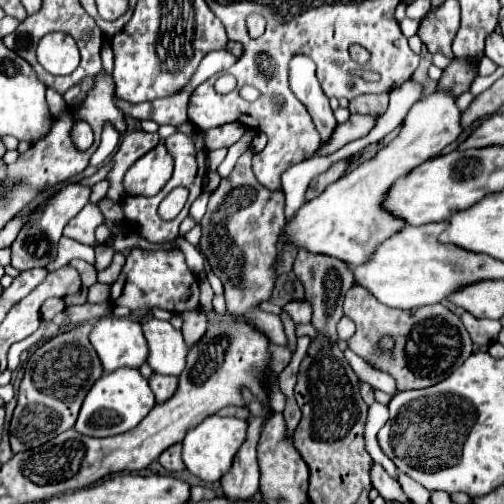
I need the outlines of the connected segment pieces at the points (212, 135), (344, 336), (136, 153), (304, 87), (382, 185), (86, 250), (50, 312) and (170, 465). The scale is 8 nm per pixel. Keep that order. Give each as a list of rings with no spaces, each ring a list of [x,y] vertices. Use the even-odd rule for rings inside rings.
[[[231,122],[231,124],[223,124],[211,130],[205,130],[205,142],[209,150],[215,148],[223,148],[223,146],[231,146],[235,144],[245,132],[245,126],[241,126],[239,122]]]
[[[349,318],[340,319],[337,324],[337,333],[340,340],[349,340],[351,336],[353,336],[353,332],[355,332],[355,324],[349,320]]]
[[[143,130],[131,132],[131,134],[127,134],[127,136],[123,138],[123,142],[119,144],[117,154],[113,156],[115,166],[113,166],[111,174],[107,176],[109,182],[111,182],[111,188],[109,188],[109,192],[107,192],[107,198],[115,200],[115,202],[119,202],[119,200],[123,198],[125,190],[123,190],[121,180],[123,180],[125,170],[127,170],[135,160],[139,160],[143,154],[147,154],[151,148],[155,148],[157,144],[159,144],[159,136],[157,136],[157,134],[143,132]]]
[[[295,56],[291,60],[291,74],[289,74],[289,86],[295,92],[295,96],[307,106],[319,134],[321,134],[321,144],[325,144],[335,126],[337,120],[329,108],[329,100],[323,94],[317,76],[315,76],[315,64],[307,56]]]
[[[433,92],[425,100],[415,102],[403,120],[397,138],[381,146],[373,158],[363,160],[355,170],[345,172],[337,182],[327,186],[321,196],[309,200],[285,226],[285,238],[313,254],[335,256],[351,268],[367,262],[381,242],[385,242],[391,234],[397,234],[407,224],[403,218],[391,218],[391,214],[383,210],[387,190],[395,180],[439,156],[445,146],[457,140],[461,134],[459,116],[461,112],[449,92]]]
[[[61,236],[59,240],[59,254],[57,254],[57,260],[53,264],[47,266],[47,270],[55,270],[55,268],[61,268],[65,264],[69,264],[73,258],[83,258],[85,262],[89,264],[95,264],[95,252],[91,246],[83,246],[67,236]]]
[[[50,298],[45,301],[41,307],[42,320],[51,321],[58,313],[65,309],[66,305],[63,299]]]
[[[175,444],[175,446],[167,448],[167,450],[159,456],[161,466],[163,466],[165,470],[169,470],[169,472],[181,472],[181,470],[185,470],[181,452],[183,452],[183,446],[181,446],[181,444]]]

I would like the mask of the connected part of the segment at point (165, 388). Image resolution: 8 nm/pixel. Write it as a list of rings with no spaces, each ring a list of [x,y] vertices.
[[[153,374],[151,380],[149,380],[149,386],[157,398],[157,404],[163,404],[167,402],[175,390],[177,390],[177,378],[175,376],[161,376],[161,374]]]

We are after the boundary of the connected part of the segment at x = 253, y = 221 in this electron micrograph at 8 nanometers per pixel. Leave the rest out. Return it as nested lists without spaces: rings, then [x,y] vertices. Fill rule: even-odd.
[[[249,146],[237,160],[233,172],[223,178],[219,188],[211,194],[207,212],[201,220],[201,252],[203,256],[207,256],[213,274],[219,276],[223,282],[227,312],[237,316],[269,300],[277,278],[275,242],[281,232],[281,226],[285,224],[285,194],[271,192],[259,184],[251,170],[251,158],[253,148]]]

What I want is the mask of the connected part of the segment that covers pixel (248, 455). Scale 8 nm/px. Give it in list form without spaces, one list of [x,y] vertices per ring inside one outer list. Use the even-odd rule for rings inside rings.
[[[249,418],[247,440],[235,456],[231,472],[223,476],[221,488],[227,500],[249,500],[259,490],[259,462],[257,462],[257,440],[263,426],[263,418]]]

